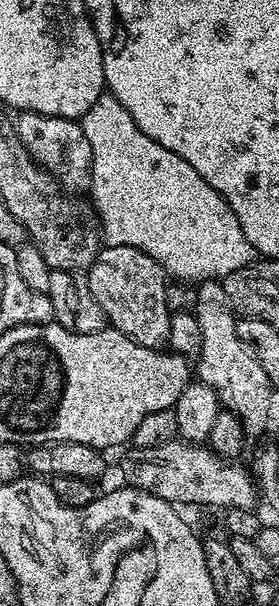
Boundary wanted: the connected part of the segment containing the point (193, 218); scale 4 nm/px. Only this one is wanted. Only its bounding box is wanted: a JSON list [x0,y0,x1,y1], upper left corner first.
[81,94,257,282]

